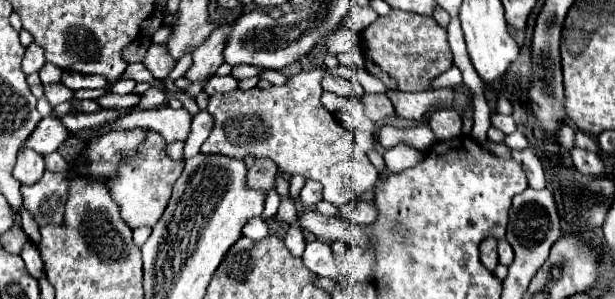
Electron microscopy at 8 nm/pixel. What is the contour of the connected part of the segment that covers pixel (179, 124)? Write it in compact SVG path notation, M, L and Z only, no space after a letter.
M160 107L154 111L136 111L130 113L122 119L118 119L112 127L106 127L98 131L94 137L102 137L102 133L108 133L112 129L132 129L132 127L142 127L142 129L152 129L164 137L166 143L174 141L186 141L190 135L190 123L192 115L186 109L170 109L170 107Z

